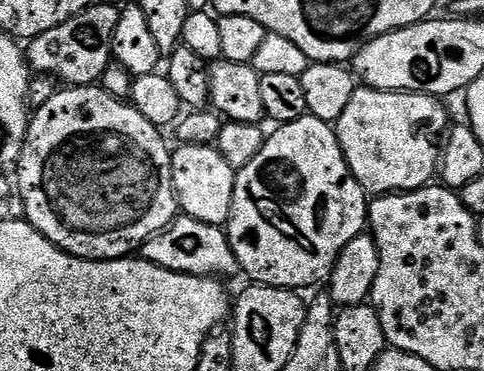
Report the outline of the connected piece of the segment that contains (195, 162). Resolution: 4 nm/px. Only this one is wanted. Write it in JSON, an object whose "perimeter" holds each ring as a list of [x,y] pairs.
{"perimeter":[[[182,144],[171,153],[171,169],[173,170],[173,190],[179,203],[180,213],[189,218],[197,218],[197,222],[226,225],[233,210],[233,190],[235,189],[235,169],[222,157],[218,149],[210,144]]]}

